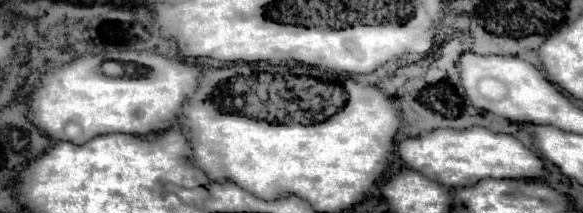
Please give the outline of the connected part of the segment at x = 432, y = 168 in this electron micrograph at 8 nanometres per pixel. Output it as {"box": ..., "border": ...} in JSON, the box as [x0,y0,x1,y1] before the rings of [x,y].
{"box":[396,127,546,187],"border":[[[472,127],[464,131],[456,129],[436,129],[418,139],[404,137],[396,143],[398,157],[408,169],[414,169],[422,175],[430,175],[430,179],[438,179],[438,183],[446,183],[446,187],[472,187],[480,179],[542,179],[546,175],[546,167],[542,159],[528,147],[524,147],[516,137],[504,133],[492,133],[484,127]]]}

